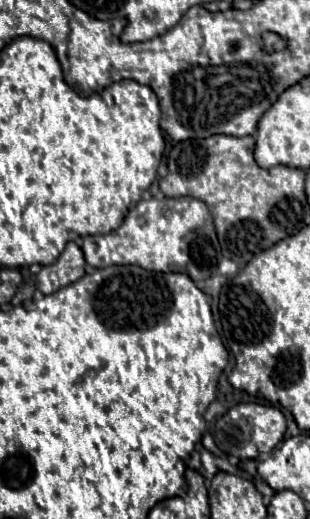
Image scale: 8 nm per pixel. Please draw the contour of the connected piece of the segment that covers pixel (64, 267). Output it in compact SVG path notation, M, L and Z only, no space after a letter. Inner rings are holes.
M68 243L56 263L42 267L37 276L36 287L44 295L50 295L64 285L78 281L84 275L84 267L86 267L86 261L80 247L76 243Z

